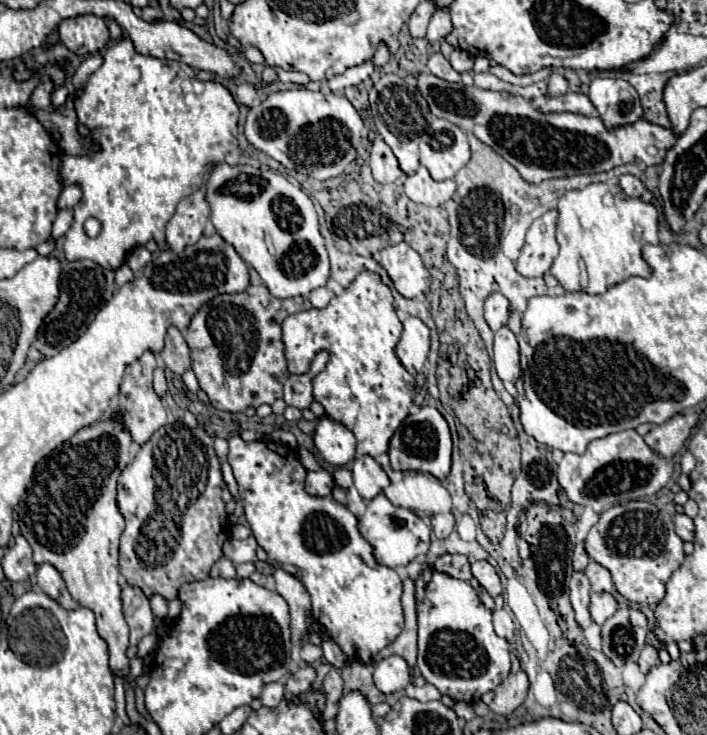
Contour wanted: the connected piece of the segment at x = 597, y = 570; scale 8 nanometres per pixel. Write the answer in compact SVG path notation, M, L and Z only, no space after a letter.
M590 561L588 567L584 569L584 573L590 579L590 589L592 591L598 591L598 593L602 593L602 591L610 591L612 593L614 591L612 579L610 579L610 571L606 571L602 565Z

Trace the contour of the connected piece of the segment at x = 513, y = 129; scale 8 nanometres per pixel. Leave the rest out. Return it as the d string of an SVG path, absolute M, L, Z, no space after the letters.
M418 73L416 79L418 79L418 91L428 101L428 107L434 117L448 119L450 123L476 135L482 143L486 143L498 155L502 155L508 163L512 163L518 169L518 173L530 183L540 183L550 177L600 173L600 171L608 171L616 165L632 163L634 159L640 159L648 167L656 167L664 161L666 151L670 147L674 147L674 143L678 139L672 129L648 123L646 119L640 119L628 127L618 127L618 129L608 131L600 117L586 117L586 115L576 115L576 113L546 113L544 115L538 109L534 109L528 99L516 97L510 93L496 93L496 91L478 89L474 85L464 87L462 83L448 83L444 79L438 79L432 73Z

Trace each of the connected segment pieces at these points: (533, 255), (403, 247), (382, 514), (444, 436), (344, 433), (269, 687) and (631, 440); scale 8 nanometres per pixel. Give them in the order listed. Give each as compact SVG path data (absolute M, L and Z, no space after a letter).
M550 209L530 225L522 253L516 261L516 271L520 275L542 277L550 269L554 257L558 255L558 243L554 237L556 219L558 211Z
M406 243L380 251L378 263L386 269L396 291L406 299L422 299L430 287L430 273L420 255Z
M380 493L378 497L366 503L366 513L360 519L360 533L372 543L374 555L382 565L398 567L408 565L412 559L416 559L416 555L424 555L428 551L432 529L424 525L424 521L416 513L392 505L384 497L384 493Z
M420 407L416 413L410 413L402 427L392 435L388 455L390 465L394 471L422 471L430 473L436 479L446 479L450 473L450 453L452 453L452 441L450 441L450 429L446 419L440 415L436 407Z
M320 417L316 431L314 431L314 443L320 455L338 467L344 467L354 459L356 453L356 439L350 429L346 429L342 423L336 423L328 417Z
M266 683L266 687L262 689L262 695L260 695L262 705L276 707L282 699L284 699L284 685L282 683Z
M634 429L596 439L582 455L564 453L564 459L558 465L558 481L568 499L572 503L592 507L598 513L618 503L658 493L670 481L672 473L672 463L654 453Z

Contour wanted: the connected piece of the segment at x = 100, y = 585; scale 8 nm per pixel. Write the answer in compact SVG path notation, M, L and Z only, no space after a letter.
M112 421L80 429L38 463L26 495L16 507L22 537L34 551L34 563L54 565L66 581L72 599L94 611L98 635L108 643L110 669L124 679L128 677L130 659L126 657L128 625L120 599L118 539L124 531L124 517L116 505L116 481L122 465L130 459L130 445L128 431Z

